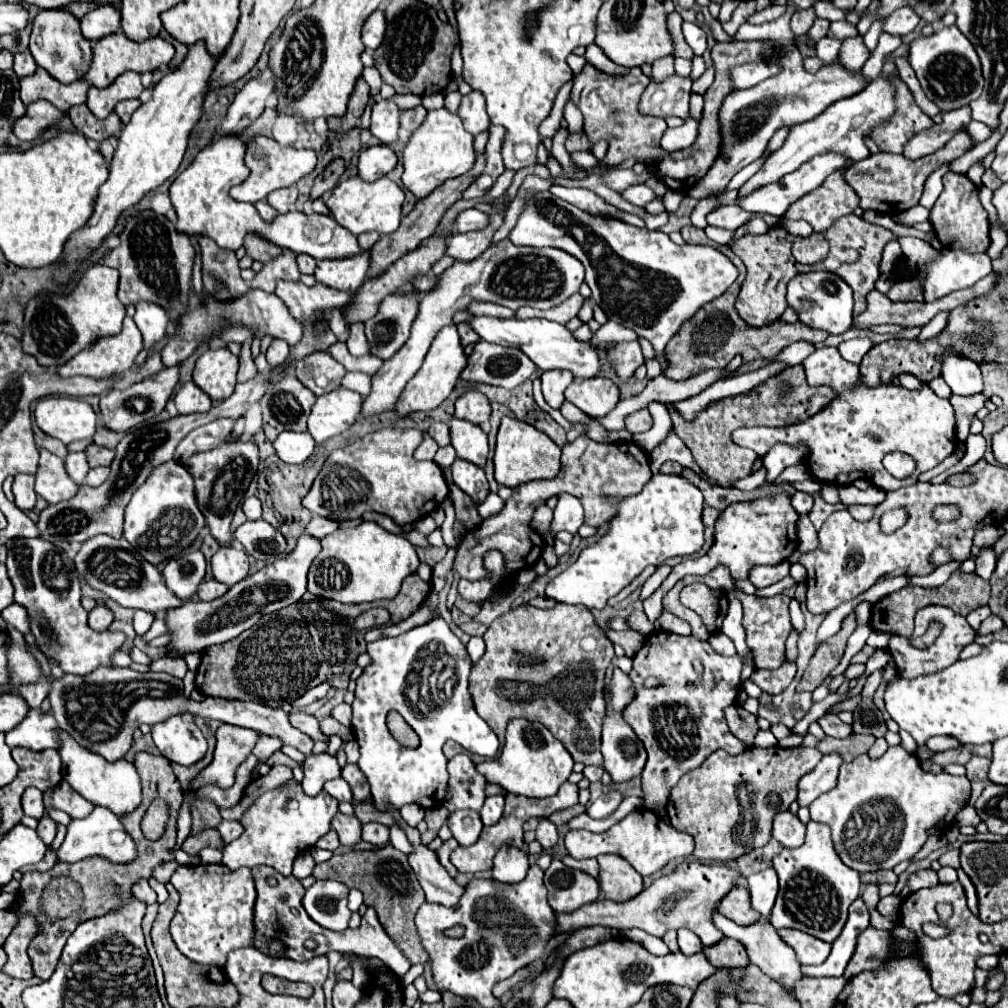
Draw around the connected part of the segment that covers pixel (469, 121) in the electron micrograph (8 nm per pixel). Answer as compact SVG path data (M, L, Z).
M472 89L468 95L462 97L462 103L458 107L458 115L462 115L466 131L472 135L478 135L480 131L490 127L490 119L486 115L486 101L484 95L476 89Z

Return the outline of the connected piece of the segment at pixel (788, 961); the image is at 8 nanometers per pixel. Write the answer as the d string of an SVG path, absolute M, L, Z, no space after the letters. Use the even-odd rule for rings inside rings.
M716 909L714 915L712 915L712 921L714 921L714 927L724 933L724 937L732 937L732 939L740 941L740 943L746 947L748 957L750 957L750 963L758 965L772 981L776 981L776 983L784 989L784 993L786 993L790 999L798 1001L798 999L796 999L796 993L794 993L794 987L796 987L796 983L798 983L804 975L802 975L802 971L800 971L800 965L798 965L798 961L796 961L796 955L794 955L792 947L782 941L782 937L780 937L778 931L770 925L768 919L762 917L762 919L758 919L756 923L742 927L742 925L738 925L738 923L734 923L732 919L724 917L724 915Z

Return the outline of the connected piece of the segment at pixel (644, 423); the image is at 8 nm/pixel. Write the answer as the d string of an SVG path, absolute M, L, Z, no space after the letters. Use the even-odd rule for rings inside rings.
M640 409L636 413L630 413L624 419L624 423L626 423L626 429L630 433L642 433L642 431L648 431L652 427L652 417L650 417L648 409Z

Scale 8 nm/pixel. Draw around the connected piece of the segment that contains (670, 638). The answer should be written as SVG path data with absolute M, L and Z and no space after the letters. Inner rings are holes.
M654 631L646 637L632 661L634 667L628 677L636 693L622 715L648 751L642 773L644 807L662 813L672 787L682 775L700 767L708 755L718 749L730 755L746 751L746 745L730 733L722 713L724 707L736 703L744 659L740 655L722 657L714 653L708 641L700 641L692 635L684 637L668 631ZM648 677L660 679L660 685L646 689L644 681Z

